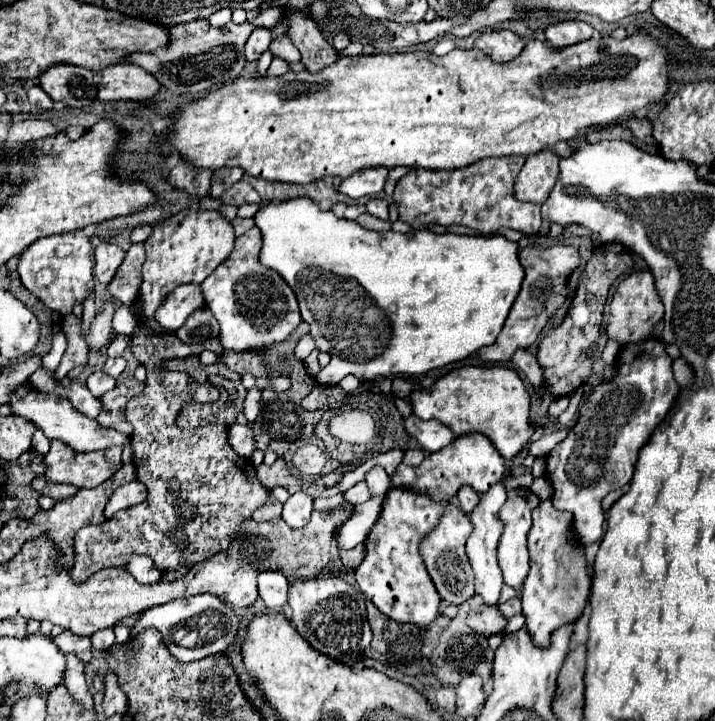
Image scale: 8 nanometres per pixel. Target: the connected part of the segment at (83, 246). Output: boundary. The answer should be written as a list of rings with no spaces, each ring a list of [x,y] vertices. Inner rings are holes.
[[[83,229],[63,233],[63,235],[49,235],[47,239],[39,239],[23,251],[19,257],[19,277],[21,283],[27,287],[29,293],[41,297],[45,305],[59,311],[61,315],[73,309],[75,301],[83,301],[87,293],[93,289],[93,245]]]

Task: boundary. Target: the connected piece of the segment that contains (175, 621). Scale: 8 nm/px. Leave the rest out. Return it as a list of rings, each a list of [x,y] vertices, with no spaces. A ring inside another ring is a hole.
[[[193,595],[187,599],[175,599],[163,605],[155,605],[149,607],[147,611],[143,611],[139,615],[139,619],[133,623],[131,637],[137,637],[139,633],[143,633],[145,629],[157,629],[163,635],[165,645],[173,645],[173,647],[183,647],[183,649],[169,649],[171,655],[181,661],[181,663],[189,663],[189,661],[197,661],[215,653],[223,653],[227,649],[227,645],[233,641],[237,627],[239,627],[239,619],[233,611],[233,607],[229,607],[227,603],[223,603],[219,597],[213,595]],[[181,627],[189,627],[189,633],[179,633]]]

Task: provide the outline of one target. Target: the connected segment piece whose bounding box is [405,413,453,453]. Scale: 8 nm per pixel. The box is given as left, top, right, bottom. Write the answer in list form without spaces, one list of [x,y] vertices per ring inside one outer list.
[[[409,415],[405,419],[405,429],[411,437],[415,437],[419,441],[419,445],[425,449],[425,451],[439,451],[441,447],[449,445],[453,441],[453,433],[447,425],[443,425],[441,421],[437,419],[431,419],[431,421],[423,421],[419,419],[417,415]]]

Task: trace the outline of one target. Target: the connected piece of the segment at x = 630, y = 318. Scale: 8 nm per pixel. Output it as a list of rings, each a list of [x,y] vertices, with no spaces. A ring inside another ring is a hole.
[[[649,269],[635,271],[627,275],[615,289],[613,301],[611,301],[611,317],[607,325],[607,333],[611,339],[617,339],[621,345],[627,341],[639,341],[645,337],[651,337],[653,325],[663,317],[663,303],[655,287],[655,277]]]

